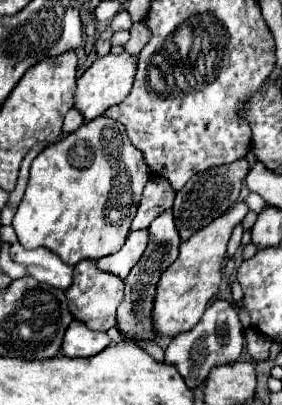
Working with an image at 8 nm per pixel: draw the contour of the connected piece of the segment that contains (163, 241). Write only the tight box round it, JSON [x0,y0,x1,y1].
[117,210,179,340]

